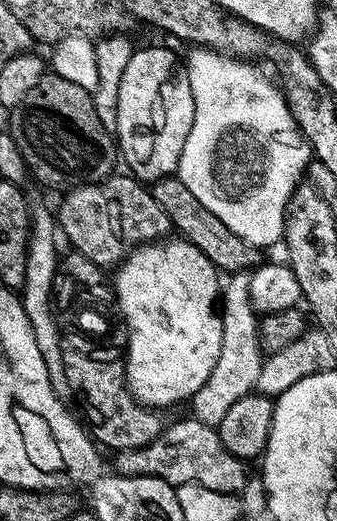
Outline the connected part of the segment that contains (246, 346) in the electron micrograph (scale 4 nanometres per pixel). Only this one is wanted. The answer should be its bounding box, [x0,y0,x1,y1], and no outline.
[203,273,264,393]

